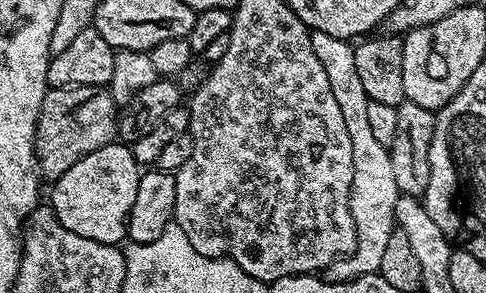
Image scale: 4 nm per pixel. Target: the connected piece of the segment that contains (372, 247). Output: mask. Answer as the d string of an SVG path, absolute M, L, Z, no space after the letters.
M313 32L311 35L311 50L315 50L315 58L323 62L323 70L327 70L327 82L331 82L331 94L335 94L335 102L339 102L339 110L343 110L343 122L347 122L347 134L351 134L351 158L353 159L353 177L351 178L351 190L349 191L349 213L357 223L357 251L361 256L360 271L365 274L380 273L383 253L387 242L391 238L395 227L395 202L399 195L395 186L395 173L391 170L391 158L389 150L384 148L375 139L367 119L367 106L369 95L363 90L363 81L359 79L359 73L355 66L354 45L348 40L331 38L331 34Z

